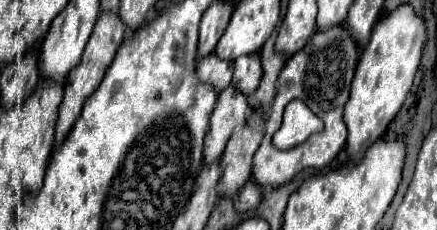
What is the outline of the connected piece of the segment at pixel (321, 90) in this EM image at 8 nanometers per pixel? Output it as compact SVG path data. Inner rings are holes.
M337 24L327 30L317 30L307 42L307 46L285 62L277 80L277 96L275 96L271 114L267 118L265 138L253 158L253 180L257 184L281 186L289 182L295 174L299 174L303 168L323 168L339 154L347 138L343 108L349 100L349 86L353 80L355 66L357 66L357 46L345 24ZM297 98L303 100L323 120L323 132L311 134L309 140L305 140L303 144L291 150L277 150L271 142L273 134L281 126L281 116L285 106Z

